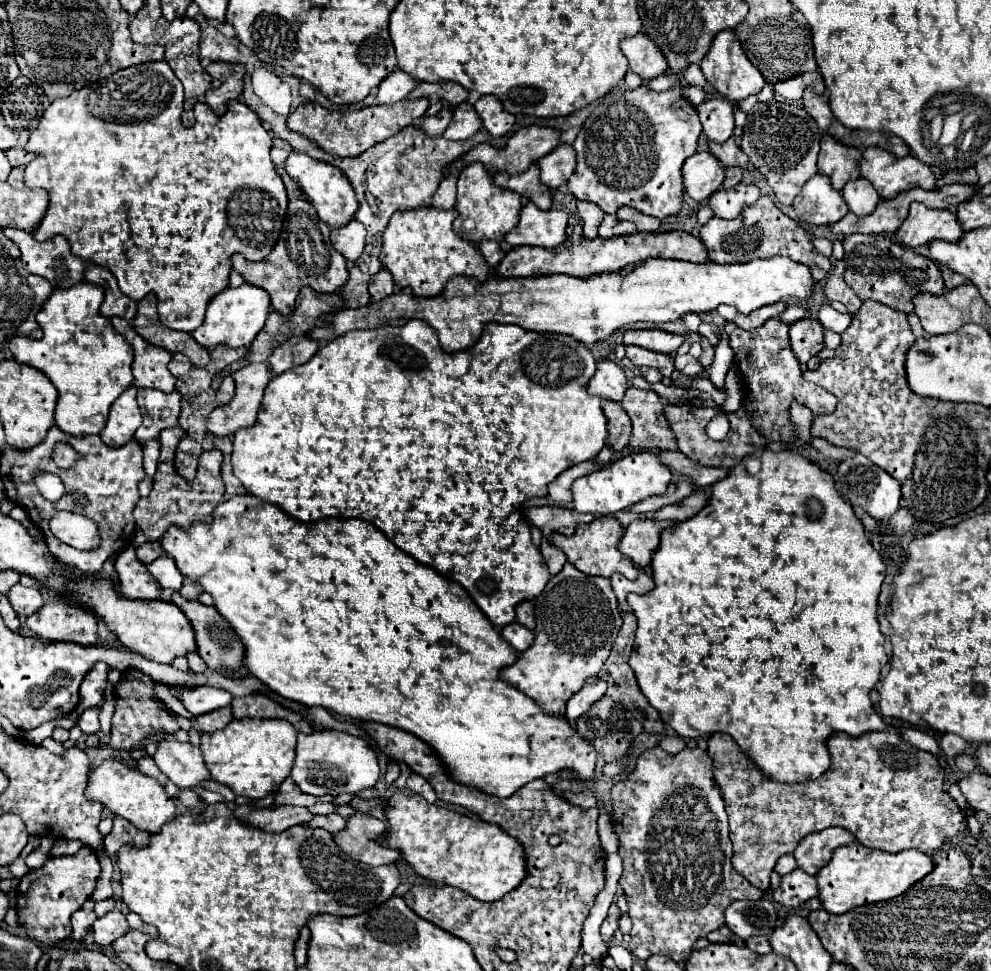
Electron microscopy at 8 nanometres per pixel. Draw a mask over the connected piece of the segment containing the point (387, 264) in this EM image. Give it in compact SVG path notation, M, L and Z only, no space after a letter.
M417 207L393 214L387 229L383 231L381 263L393 275L395 285L411 287L417 297L433 297L437 295L437 291L441 291L441 287L445 287L445 279L451 279L455 275L475 277L481 281L487 279L489 265L475 249L475 245L457 237L457 233L453 231L455 217L455 209L443 211L435 207Z

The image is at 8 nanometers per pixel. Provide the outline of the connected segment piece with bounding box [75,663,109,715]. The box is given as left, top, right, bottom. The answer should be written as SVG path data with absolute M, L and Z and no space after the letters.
M97 663L97 667L93 667L93 671L89 671L89 675L83 679L81 691L79 691L81 701L79 701L77 709L75 709L79 715L81 715L85 709L91 709L91 707L101 705L103 693L105 693L105 689L109 687L109 685L107 685L107 669L109 669L109 667L105 667L105 663Z

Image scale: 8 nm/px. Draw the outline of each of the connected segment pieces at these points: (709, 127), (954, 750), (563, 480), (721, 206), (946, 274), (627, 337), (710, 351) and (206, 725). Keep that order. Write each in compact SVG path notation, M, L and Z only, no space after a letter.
M723 97L709 99L697 107L703 133L711 141L727 141L733 135L735 119L733 119L733 103Z
M945 733L943 739L941 739L941 751L943 751L947 757L961 755L961 753L965 753L965 751L971 749L971 747L973 747L973 745L971 745L969 741L965 743L965 739L959 737L959 735L955 735L955 733Z
M583 461L581 465L573 465L569 467L567 471L563 471L551 485L549 485L549 495L547 499L555 501L555 503L569 503L571 501L571 485L575 479L583 477L583 475L589 475L597 469L601 469L605 465L599 465L599 463L593 463L593 461Z
M739 183L731 189L719 189L711 199L709 199L709 207L713 209L713 213L721 219L735 219L743 205L753 205L759 199L759 187L757 185L745 185Z
M941 267L941 273L943 273L943 279L945 279L945 287L947 287L947 289L953 289L953 287L957 287L957 285L967 283L965 275L959 275L959 273L951 271L949 267Z
M649 329L649 331L625 331L623 341L625 345L639 345L657 353L671 353L681 347L685 337L665 333L659 329Z
M704 336L701 338L701 345L703 348L703 355L700 360L701 366L709 367L713 363L715 350L709 340Z
M221 707L217 711L211 711L209 715L199 715L197 717L197 725L199 725L199 731L203 733L213 733L221 727L225 727L227 723L233 721L233 713L231 713L231 707Z

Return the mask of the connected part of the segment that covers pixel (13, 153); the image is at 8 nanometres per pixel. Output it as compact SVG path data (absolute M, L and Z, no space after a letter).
M23 147L7 149L7 151L5 151L5 155L9 157L11 165L27 165L29 161L33 161L33 159L35 159L35 155L33 155L33 153L29 153L29 151L25 151Z

